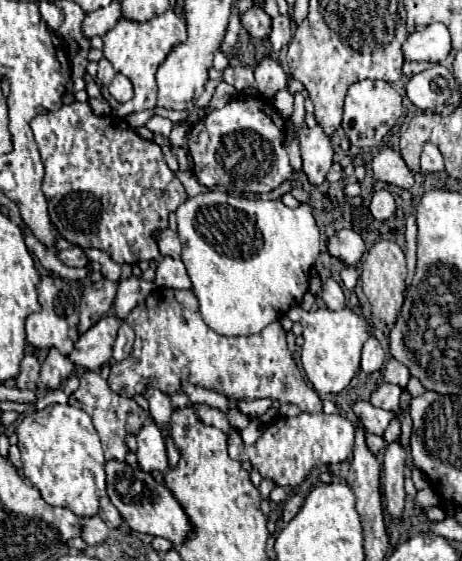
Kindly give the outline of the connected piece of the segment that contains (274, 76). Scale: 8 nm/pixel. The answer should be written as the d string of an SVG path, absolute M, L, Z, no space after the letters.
M265 58L255 66L255 80L257 80L257 90L263 96L275 96L279 90L285 88L287 72L273 58Z

